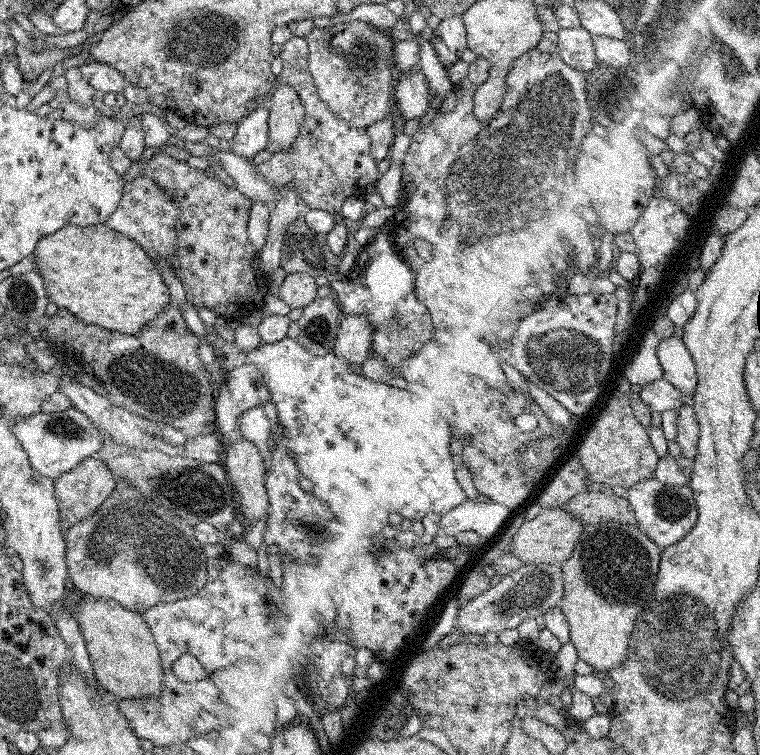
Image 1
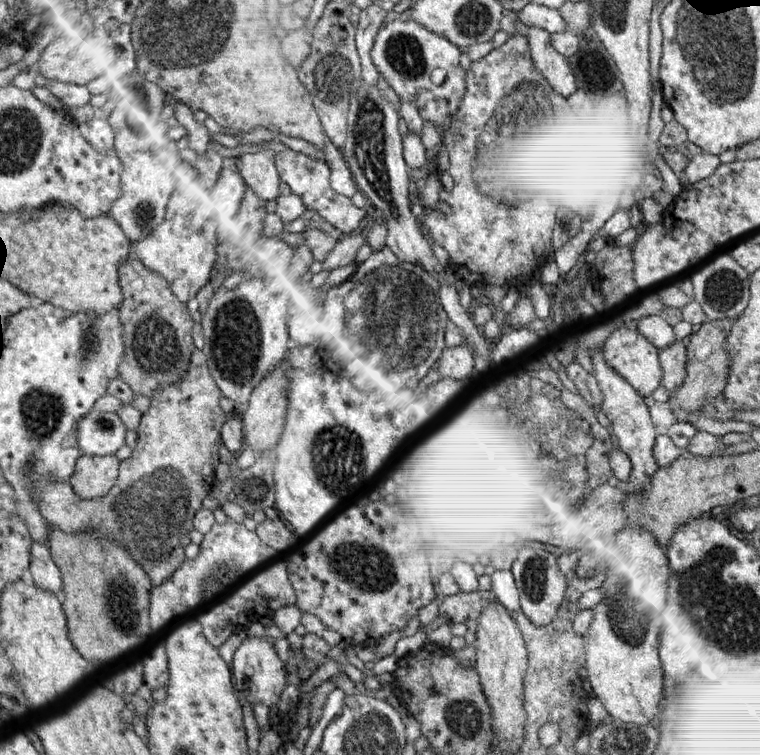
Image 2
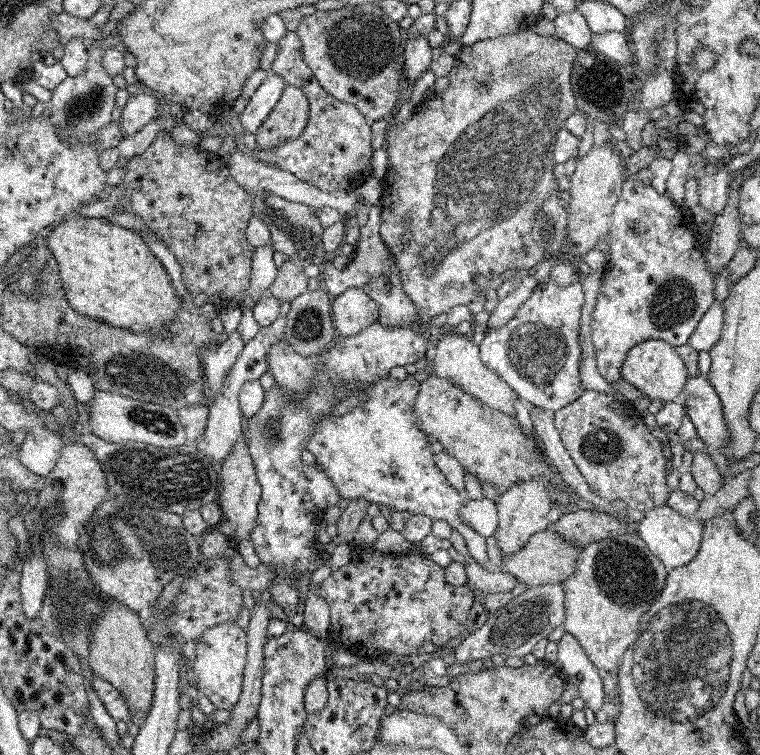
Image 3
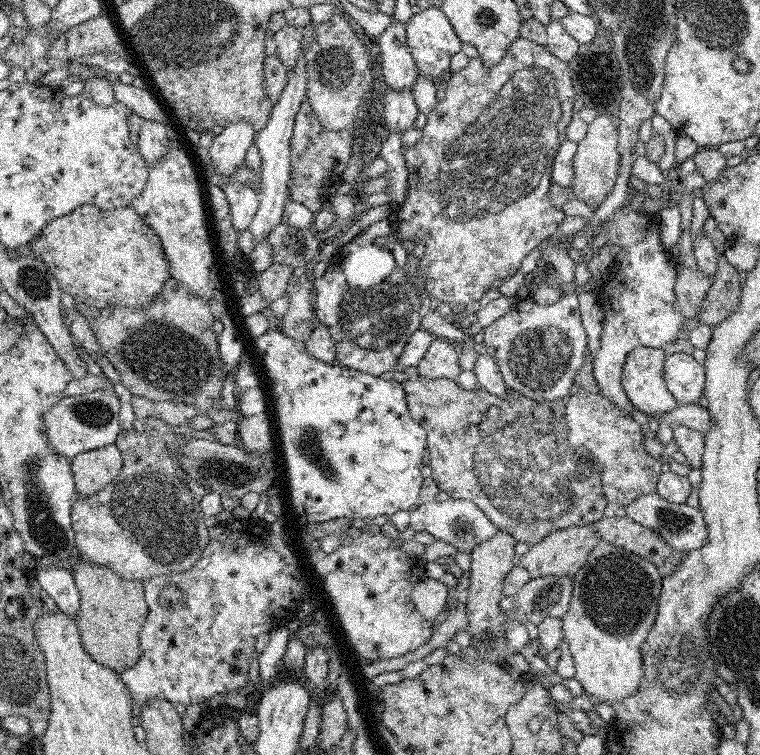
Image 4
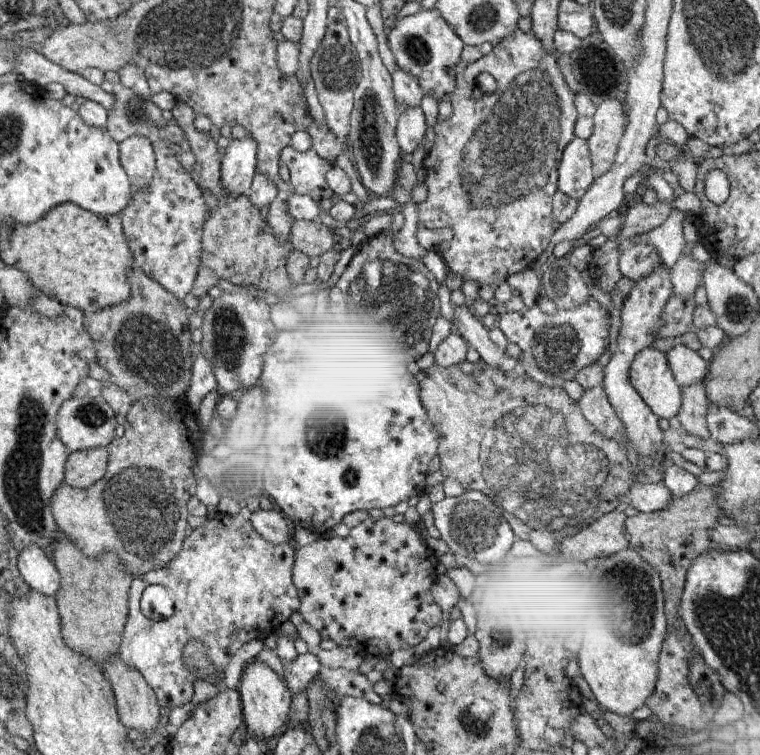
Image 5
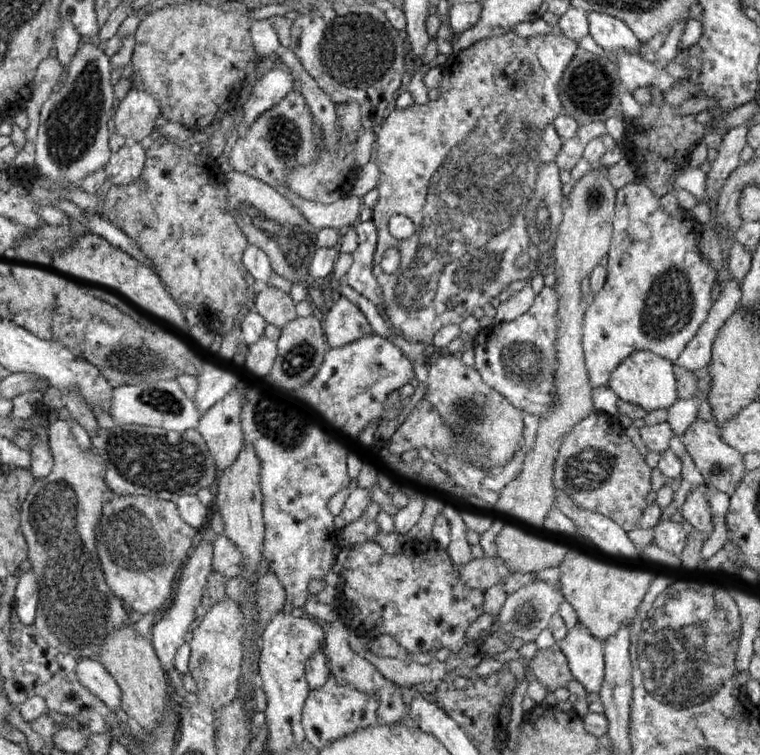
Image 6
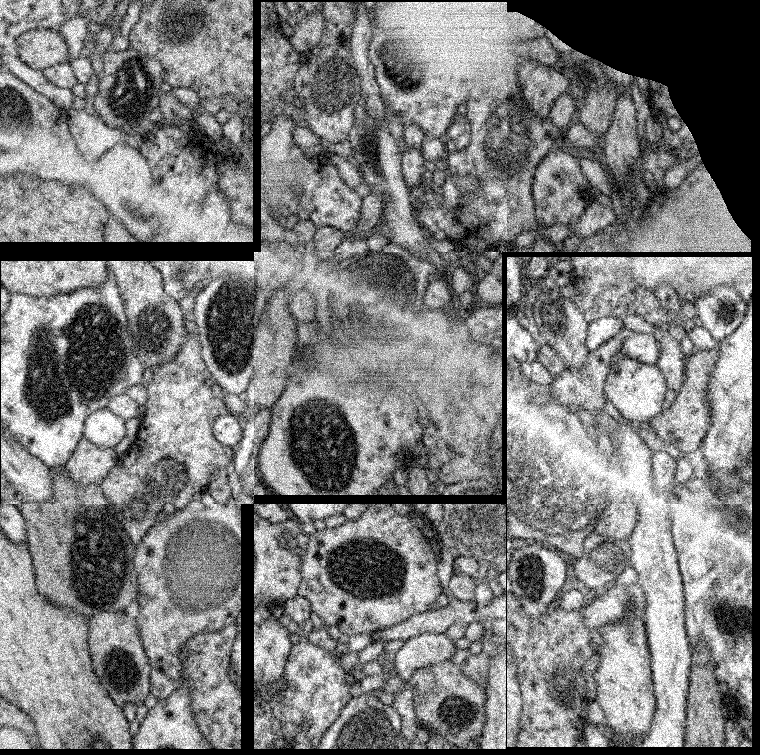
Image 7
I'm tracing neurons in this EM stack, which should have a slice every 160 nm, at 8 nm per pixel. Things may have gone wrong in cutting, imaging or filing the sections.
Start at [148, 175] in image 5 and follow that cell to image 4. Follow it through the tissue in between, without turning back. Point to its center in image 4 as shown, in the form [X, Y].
[154, 143]

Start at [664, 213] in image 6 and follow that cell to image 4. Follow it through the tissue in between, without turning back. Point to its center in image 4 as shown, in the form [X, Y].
[639, 297]

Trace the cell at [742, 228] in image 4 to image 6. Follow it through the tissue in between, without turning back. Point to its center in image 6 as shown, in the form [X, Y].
[756, 205]

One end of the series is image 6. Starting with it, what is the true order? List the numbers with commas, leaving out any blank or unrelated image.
6, 3, 1, 4, 5, 2, 7

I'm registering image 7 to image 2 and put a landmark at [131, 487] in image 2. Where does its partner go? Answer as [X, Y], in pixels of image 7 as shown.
[125, 483]

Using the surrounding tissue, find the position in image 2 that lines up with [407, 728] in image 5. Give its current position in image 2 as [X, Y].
[407, 725]

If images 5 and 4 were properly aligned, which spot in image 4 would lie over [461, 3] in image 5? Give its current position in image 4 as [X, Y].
[455, 6]

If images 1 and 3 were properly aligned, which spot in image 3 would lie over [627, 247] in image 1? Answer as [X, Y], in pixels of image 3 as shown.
[600, 239]

